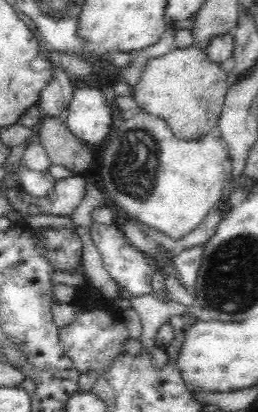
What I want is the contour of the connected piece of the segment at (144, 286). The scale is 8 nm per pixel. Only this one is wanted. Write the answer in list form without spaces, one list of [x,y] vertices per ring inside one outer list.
[[[113,222],[105,224],[105,240],[101,240],[99,253],[105,270],[120,288],[131,296],[153,293],[154,268],[141,250],[127,242],[123,231]]]

